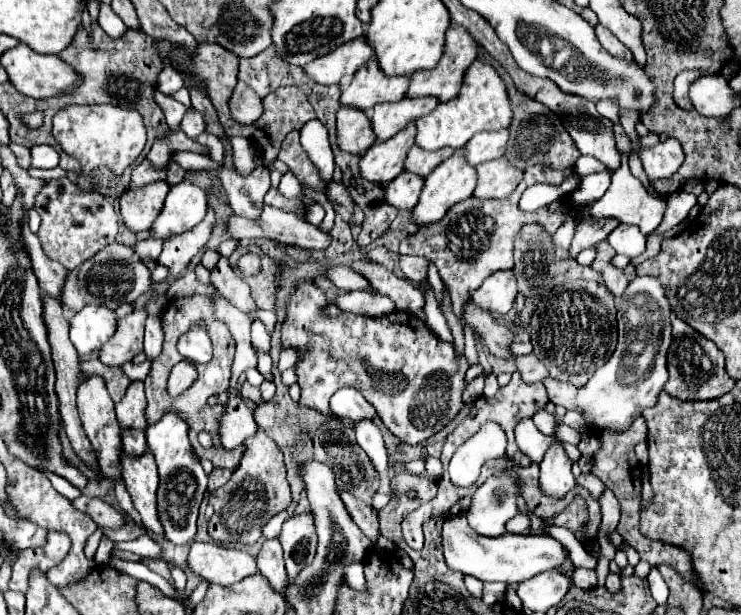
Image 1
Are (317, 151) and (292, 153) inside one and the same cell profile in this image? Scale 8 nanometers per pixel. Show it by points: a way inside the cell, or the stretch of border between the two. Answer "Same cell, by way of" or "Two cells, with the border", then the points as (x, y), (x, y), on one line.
Two cells, with the border (299, 129), (300, 144), (308, 158), (314, 163), (314, 166), (318, 168), (320, 180), (327, 187)

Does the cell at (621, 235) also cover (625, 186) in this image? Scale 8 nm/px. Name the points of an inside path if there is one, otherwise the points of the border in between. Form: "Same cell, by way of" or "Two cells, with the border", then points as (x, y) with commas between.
Two cells, with the border (619, 223), (634, 225), (635, 227), (638, 227), (640, 229), (640, 232), (642, 232), (642, 234), (648, 236)

